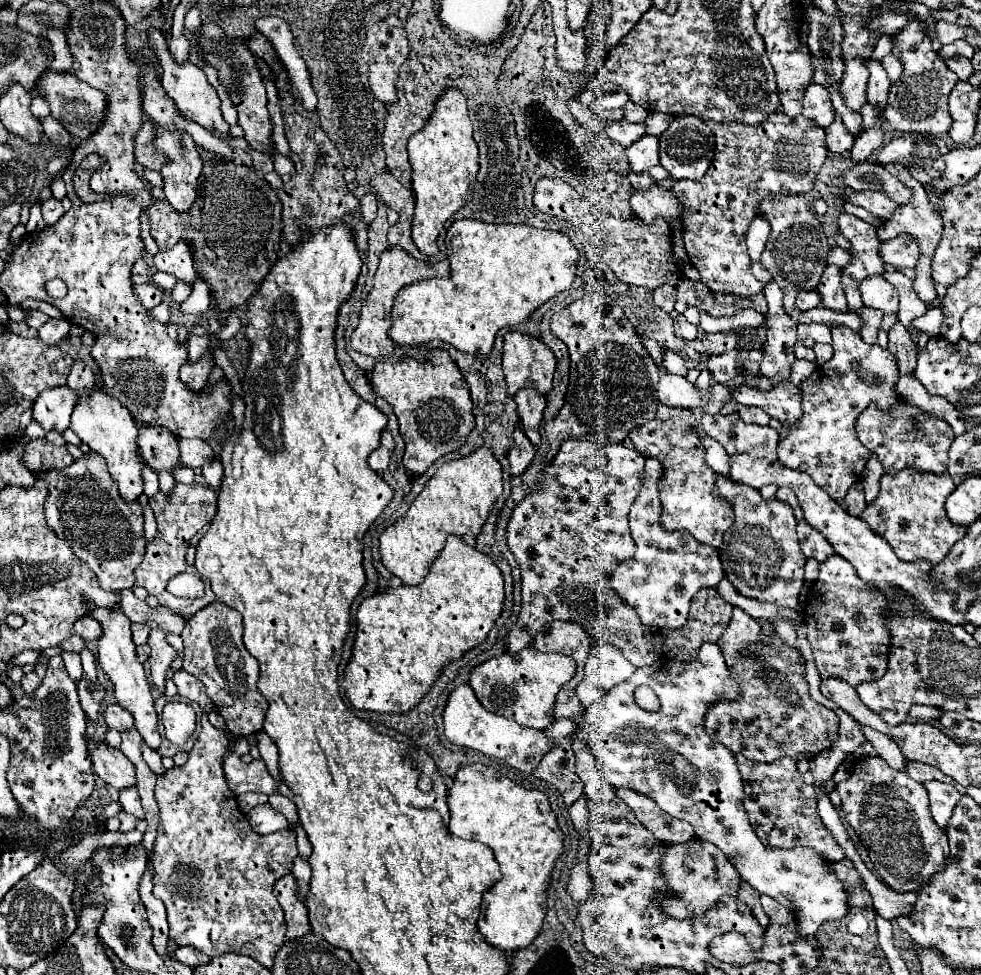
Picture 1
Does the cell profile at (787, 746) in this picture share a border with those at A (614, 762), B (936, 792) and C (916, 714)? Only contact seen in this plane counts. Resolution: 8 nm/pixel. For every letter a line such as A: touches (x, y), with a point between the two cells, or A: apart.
A: touches (722, 700)
B: apart
C: apart

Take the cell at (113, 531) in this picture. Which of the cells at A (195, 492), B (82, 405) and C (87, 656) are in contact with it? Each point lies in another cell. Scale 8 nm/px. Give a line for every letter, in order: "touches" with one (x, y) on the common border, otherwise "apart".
A: touches (139, 563)
B: touches (113, 477)
C: apart

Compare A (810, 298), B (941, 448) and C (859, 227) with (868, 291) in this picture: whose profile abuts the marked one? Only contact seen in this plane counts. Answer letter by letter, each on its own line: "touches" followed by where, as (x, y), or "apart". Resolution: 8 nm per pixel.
A: apart
B: apart
C: touches (860, 284)

